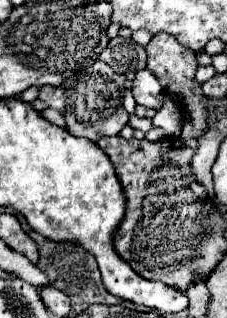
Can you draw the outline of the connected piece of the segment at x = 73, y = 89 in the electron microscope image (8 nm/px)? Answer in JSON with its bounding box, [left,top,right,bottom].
[39,60,129,142]

